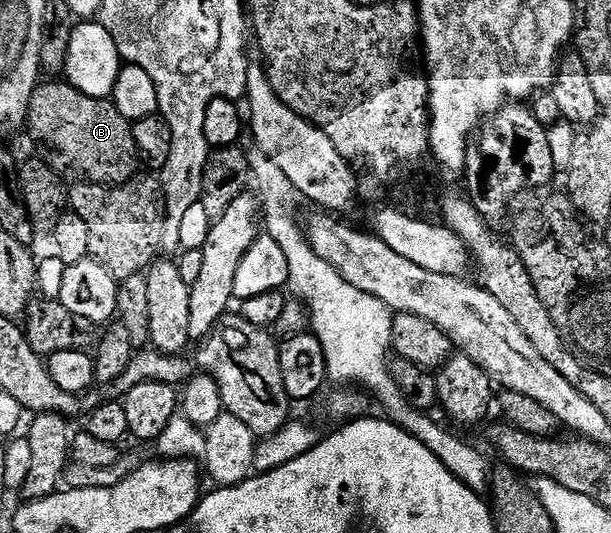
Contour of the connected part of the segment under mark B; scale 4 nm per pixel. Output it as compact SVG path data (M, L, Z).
M65 81L59 83L39 82L30 98L30 111L26 114L26 127L32 138L38 142L41 158L52 170L63 177L75 175L75 180L87 183L117 185L128 183L135 178L134 171L140 167L136 141L133 140L131 120L126 119L115 109L110 99L97 99L80 93Z

